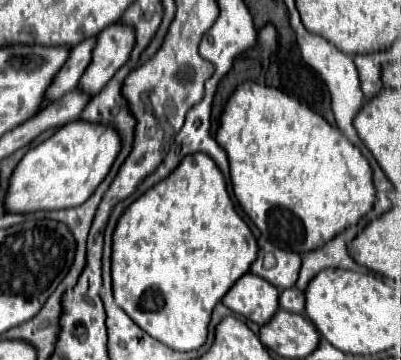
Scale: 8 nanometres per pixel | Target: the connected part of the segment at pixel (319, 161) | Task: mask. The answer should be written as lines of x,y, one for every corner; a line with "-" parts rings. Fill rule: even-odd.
256,82
240,84
222,112
216,140
228,154
236,200
256,224
262,238
272,242
276,248
298,254
318,250
346,228
356,226
376,204
372,168
362,152
320,114
276,88

